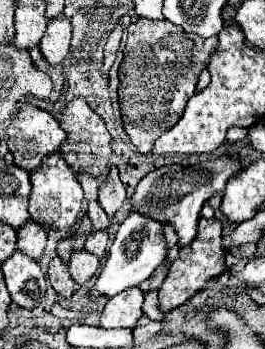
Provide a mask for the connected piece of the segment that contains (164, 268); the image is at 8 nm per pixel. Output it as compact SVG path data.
M165 259L151 275L152 283L150 284L150 290L160 289L169 272L169 268L170 264L167 264Z

